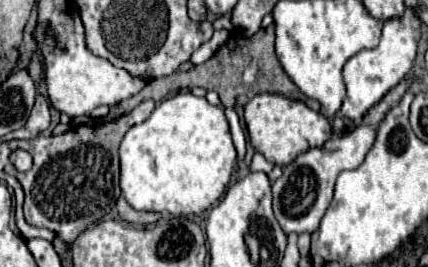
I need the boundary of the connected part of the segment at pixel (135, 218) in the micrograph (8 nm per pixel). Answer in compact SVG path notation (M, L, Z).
M122 197L118 201L118 215L128 221L128 223L134 223L134 225L150 225L150 223L156 223L160 219L160 213L150 213L150 211L136 211L132 209Z

